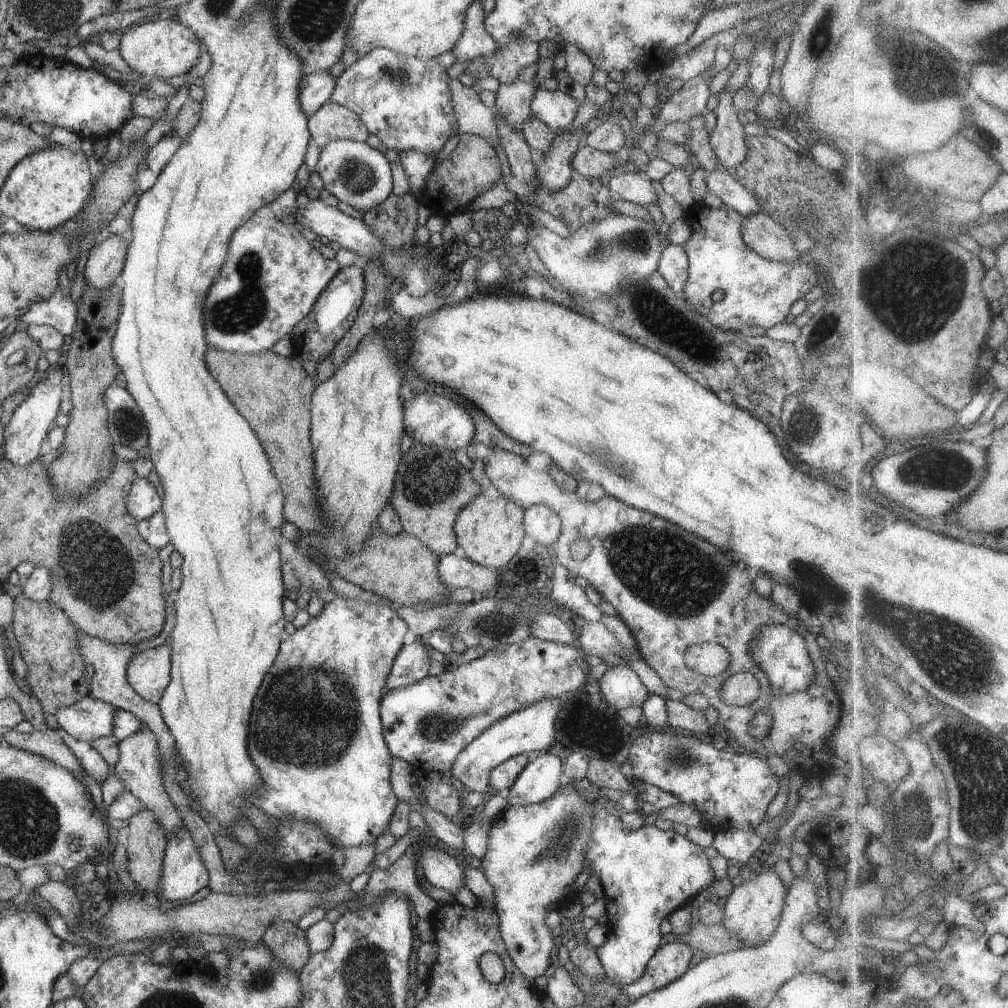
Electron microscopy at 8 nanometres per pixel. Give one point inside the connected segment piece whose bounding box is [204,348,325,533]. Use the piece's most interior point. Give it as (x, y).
(273, 392)

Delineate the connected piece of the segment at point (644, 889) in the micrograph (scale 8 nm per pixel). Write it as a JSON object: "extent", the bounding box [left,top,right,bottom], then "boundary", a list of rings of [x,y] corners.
{"extent":[584,790,714,985],"boundary":[[[591,790],[584,792],[593,804],[594,830],[587,846],[585,862],[589,874],[598,877],[602,883],[605,894],[605,915],[607,916],[606,941],[595,949],[599,961],[605,970],[608,980],[619,985],[629,985],[636,982],[646,972],[646,965],[650,958],[660,948],[660,924],[669,914],[682,908],[698,894],[704,892],[714,882],[714,871],[710,867],[708,857],[703,848],[695,842],[688,840],[684,835],[679,835],[672,829],[662,831],[657,829],[650,821],[636,831],[624,830],[619,814],[612,806],[604,802]]]}

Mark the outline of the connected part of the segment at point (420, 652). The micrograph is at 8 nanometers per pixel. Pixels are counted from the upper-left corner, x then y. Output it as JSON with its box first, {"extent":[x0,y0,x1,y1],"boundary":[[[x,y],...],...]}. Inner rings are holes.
{"extent":[386,641,431,690],"boundary":[[[422,641],[406,642],[394,659],[386,690],[401,689],[428,676],[431,658]]]}

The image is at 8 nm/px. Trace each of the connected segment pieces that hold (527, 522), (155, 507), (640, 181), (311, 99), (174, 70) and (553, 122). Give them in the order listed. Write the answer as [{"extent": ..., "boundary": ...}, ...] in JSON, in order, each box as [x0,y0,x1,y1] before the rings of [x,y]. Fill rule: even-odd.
[{"extent":[523,504,561,548],"boundary":[[[537,504],[525,509],[523,527],[526,535],[546,548],[558,540],[561,533],[561,520],[549,506]]]},{"extent":[125,479,163,521],"boundary":[[[137,479],[130,487],[130,492],[126,495],[125,505],[128,514],[131,514],[137,521],[150,518],[156,511],[160,511],[163,500],[158,495],[156,487],[154,487],[148,479]]]},{"extent":[608,172,660,206],"boundary":[[[620,172],[610,179],[608,187],[618,200],[622,199],[644,206],[650,202],[658,204],[657,198],[660,192],[655,190],[653,181],[640,172]]]},{"extent":[299,70,335,118],"boundary":[[[321,70],[301,78],[299,101],[303,113],[308,118],[330,101],[330,95],[335,87],[335,78],[329,73],[329,70]]]},{"extent":[118,18,200,80],"boundary":[[[154,18],[148,23],[138,23],[134,28],[130,27],[130,30],[121,36],[118,52],[135,74],[141,74],[148,80],[155,76],[164,79],[191,73],[200,58],[200,42],[193,30],[176,18]]]},{"extent":[530,88,577,131],"boundary":[[[538,88],[530,101],[532,116],[547,124],[554,131],[565,131],[576,118],[577,99],[560,91]]]}]

